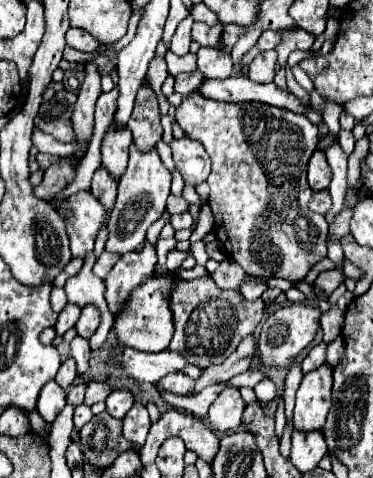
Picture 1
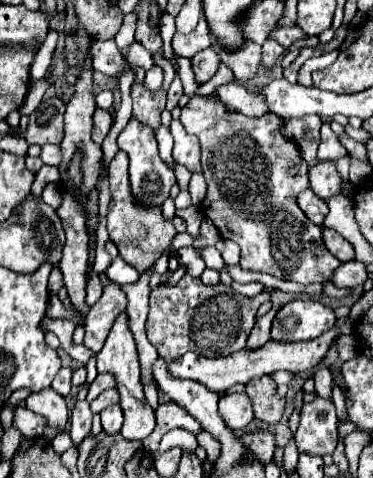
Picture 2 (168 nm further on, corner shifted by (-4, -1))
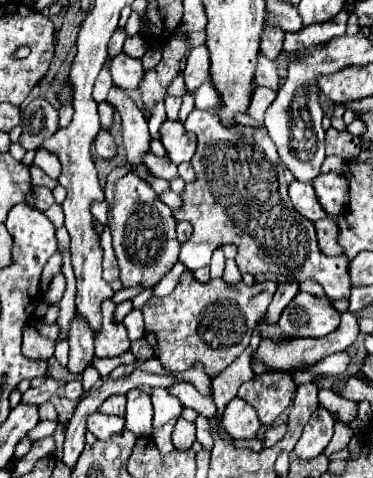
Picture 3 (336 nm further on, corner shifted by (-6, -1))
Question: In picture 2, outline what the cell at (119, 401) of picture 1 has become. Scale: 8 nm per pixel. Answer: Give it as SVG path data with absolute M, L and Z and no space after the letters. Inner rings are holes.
M111 405L109 409L101 411L101 423L103 423L103 429L107 433L119 433L121 431L121 405Z

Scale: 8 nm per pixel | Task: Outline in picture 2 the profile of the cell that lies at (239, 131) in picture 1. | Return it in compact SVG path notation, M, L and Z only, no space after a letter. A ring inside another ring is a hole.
M173 53L171 63L177 65L177 75L181 77L185 95L189 97L189 103L181 109L181 123L187 133L197 135L201 141L201 165L209 187L207 197L201 203L203 215L215 223L223 239L231 239L241 247L239 265L243 269L263 271L279 279L287 279L303 285L325 283L331 277L331 273L339 267L339 261L329 253L329 249L325 249L323 227L313 225L297 205L297 193L309 187L307 181L309 165L301 161L301 153L297 153L297 145L293 145L293 141L289 141L287 137L281 137L283 119L275 113L265 113L263 117L247 117L239 111L229 111L225 109L221 99L211 95L197 95L197 81L193 79L191 59ZM235 207L257 207L267 211L259 213L259 217L253 217L247 215L245 209L235 209Z

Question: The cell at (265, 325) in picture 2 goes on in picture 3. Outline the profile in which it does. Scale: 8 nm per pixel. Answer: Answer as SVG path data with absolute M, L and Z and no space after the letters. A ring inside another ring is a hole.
M285 281L285 283L279 283L275 295L273 295L273 301L269 303L267 307L267 313L265 313L265 319L269 323L277 323L279 317L281 317L281 311L287 307L287 303L297 295L299 291L299 283L295 281Z

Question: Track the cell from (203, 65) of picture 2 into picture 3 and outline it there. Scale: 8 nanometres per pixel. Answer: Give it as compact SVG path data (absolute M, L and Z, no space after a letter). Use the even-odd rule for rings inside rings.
M205 45L191 49L191 53L187 55L187 67L183 75L185 75L187 87L193 91L209 79L209 51Z

